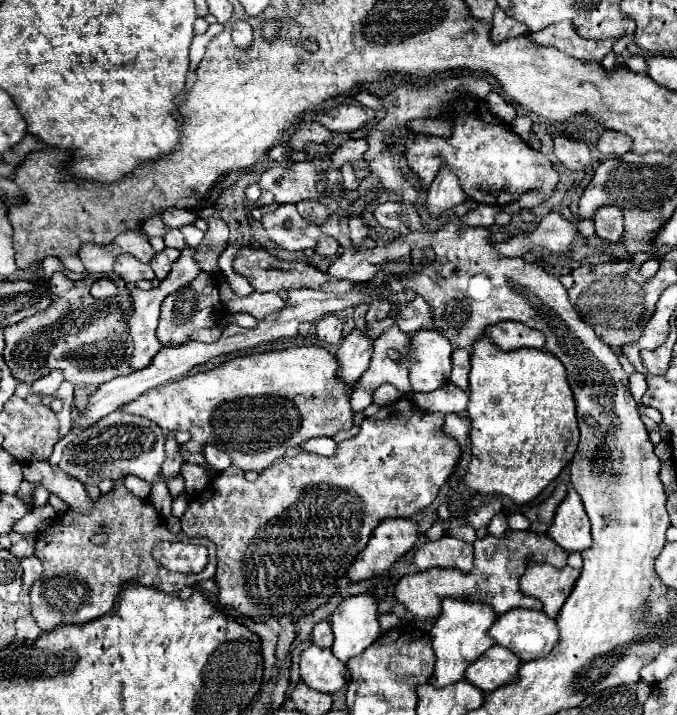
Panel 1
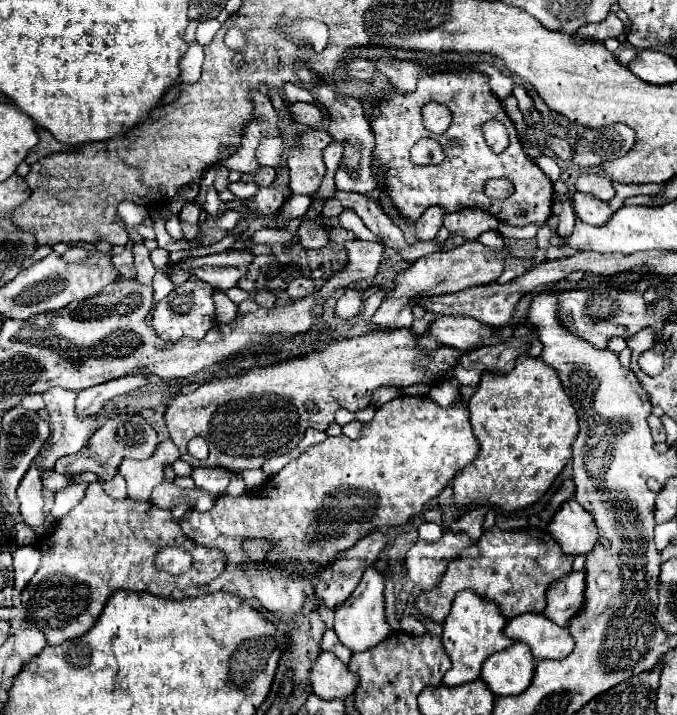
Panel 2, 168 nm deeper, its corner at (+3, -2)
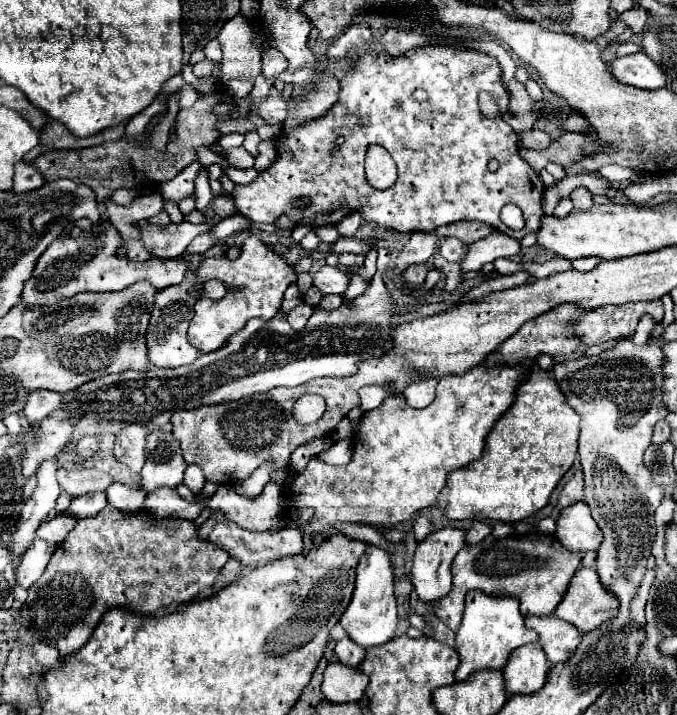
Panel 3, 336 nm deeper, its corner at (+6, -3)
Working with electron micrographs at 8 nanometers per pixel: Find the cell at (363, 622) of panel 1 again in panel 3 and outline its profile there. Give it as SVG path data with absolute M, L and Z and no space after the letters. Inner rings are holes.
M366 545L366 553L362 555L356 569L356 589L346 613L340 619L340 625L346 629L348 637L362 647L384 645L394 637L398 623L396 613L396 597L394 597L394 567L388 551Z

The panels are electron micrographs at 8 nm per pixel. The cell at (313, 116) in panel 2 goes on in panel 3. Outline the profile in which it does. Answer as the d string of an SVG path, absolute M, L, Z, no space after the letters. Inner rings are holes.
M270 95L266 99L262 99L258 105L256 105L256 113L258 117L264 121L264 123L278 123L278 121L284 121L286 119L286 101L280 97L280 95Z

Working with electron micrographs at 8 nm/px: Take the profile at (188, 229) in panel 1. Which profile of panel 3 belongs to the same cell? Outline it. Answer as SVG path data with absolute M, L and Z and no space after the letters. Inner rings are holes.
M202 167L196 177L196 209L204 209L212 197L214 195L208 183L208 167Z

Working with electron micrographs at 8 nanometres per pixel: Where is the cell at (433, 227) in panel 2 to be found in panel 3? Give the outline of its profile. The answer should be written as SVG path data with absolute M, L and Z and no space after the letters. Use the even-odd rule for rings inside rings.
M422 231L412 233L410 241L404 245L404 249L396 257L394 275L404 273L410 265L428 263L436 253L436 249L438 249L438 237L434 233L422 233Z

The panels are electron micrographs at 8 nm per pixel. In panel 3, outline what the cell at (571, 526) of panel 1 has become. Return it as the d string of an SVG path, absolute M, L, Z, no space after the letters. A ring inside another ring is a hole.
M582 501L562 509L556 521L556 537L570 551L596 551L602 543L602 531Z

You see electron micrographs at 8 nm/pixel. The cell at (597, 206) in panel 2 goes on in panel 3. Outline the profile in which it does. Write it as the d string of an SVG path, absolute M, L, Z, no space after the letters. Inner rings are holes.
M574 189L574 193L570 193L570 199L574 203L576 209L590 209L594 203L592 203L592 193L588 189Z

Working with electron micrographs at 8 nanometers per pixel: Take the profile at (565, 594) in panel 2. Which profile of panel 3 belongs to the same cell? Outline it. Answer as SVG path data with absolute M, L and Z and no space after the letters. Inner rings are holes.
M582 567L574 575L554 615L578 627L584 635L618 615L618 599L610 591L602 589L596 569Z

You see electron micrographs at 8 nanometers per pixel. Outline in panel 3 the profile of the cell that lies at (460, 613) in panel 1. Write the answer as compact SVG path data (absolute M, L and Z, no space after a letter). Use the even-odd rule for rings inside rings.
M470 591L466 595L462 625L456 633L456 651L460 653L456 679L464 681L472 671L480 669L502 669L514 649L534 641L538 641L538 633L524 627L520 601L516 597L490 597L482 591Z

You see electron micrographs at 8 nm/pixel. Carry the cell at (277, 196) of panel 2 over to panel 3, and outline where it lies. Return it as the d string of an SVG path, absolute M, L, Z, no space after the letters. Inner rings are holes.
M428 45L410 49L400 57L388 53L374 55L364 53L350 69L348 75L340 79L340 97L328 113L318 119L306 121L294 127L286 135L278 135L276 143L276 163L262 171L252 183L236 185L232 197L244 217L254 225L276 225L280 215L290 215L294 225L336 225L350 213L360 213L362 219L374 221L376 225L392 231L412 233L412 231L434 231L440 225L456 221L482 221L496 231L510 235L520 241L524 235L540 229L542 219L542 193L544 183L538 173L522 161L518 155L516 131L502 119L508 107L508 91L502 83L502 71L496 57L486 55L476 49L448 47L448 45ZM424 89L428 93L426 101L416 101L414 91ZM478 93L490 93L498 103L498 115L488 119L478 107ZM368 145L382 145L394 159L398 167L398 179L392 187L380 191L374 189L364 175L364 155ZM496 159L500 167L490 173L488 161ZM310 197L308 209L296 209L294 199ZM514 203L526 215L526 227L522 231L512 231L500 221L500 209Z

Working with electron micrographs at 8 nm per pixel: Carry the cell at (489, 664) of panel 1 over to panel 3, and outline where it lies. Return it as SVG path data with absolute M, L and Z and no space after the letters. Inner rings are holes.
M540 643L518 647L504 667L506 691L510 695L536 693L536 689L542 689L542 685L546 683L550 667L552 665Z

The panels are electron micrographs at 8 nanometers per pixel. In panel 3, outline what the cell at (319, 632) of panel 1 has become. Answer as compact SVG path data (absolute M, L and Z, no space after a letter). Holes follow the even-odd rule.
M344 637L342 641L338 641L334 651L336 651L338 661L342 661L344 665L350 665L350 667L358 667L362 663L362 657L366 655L366 649L362 649L360 645L354 645L354 641L350 641L350 637Z

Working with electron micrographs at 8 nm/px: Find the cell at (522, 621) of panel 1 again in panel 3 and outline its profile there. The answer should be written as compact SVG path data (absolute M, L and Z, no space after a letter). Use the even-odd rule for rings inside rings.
M556 615L526 617L526 627L538 631L540 643L552 665L568 661L582 641L580 631L572 623L562 621Z

